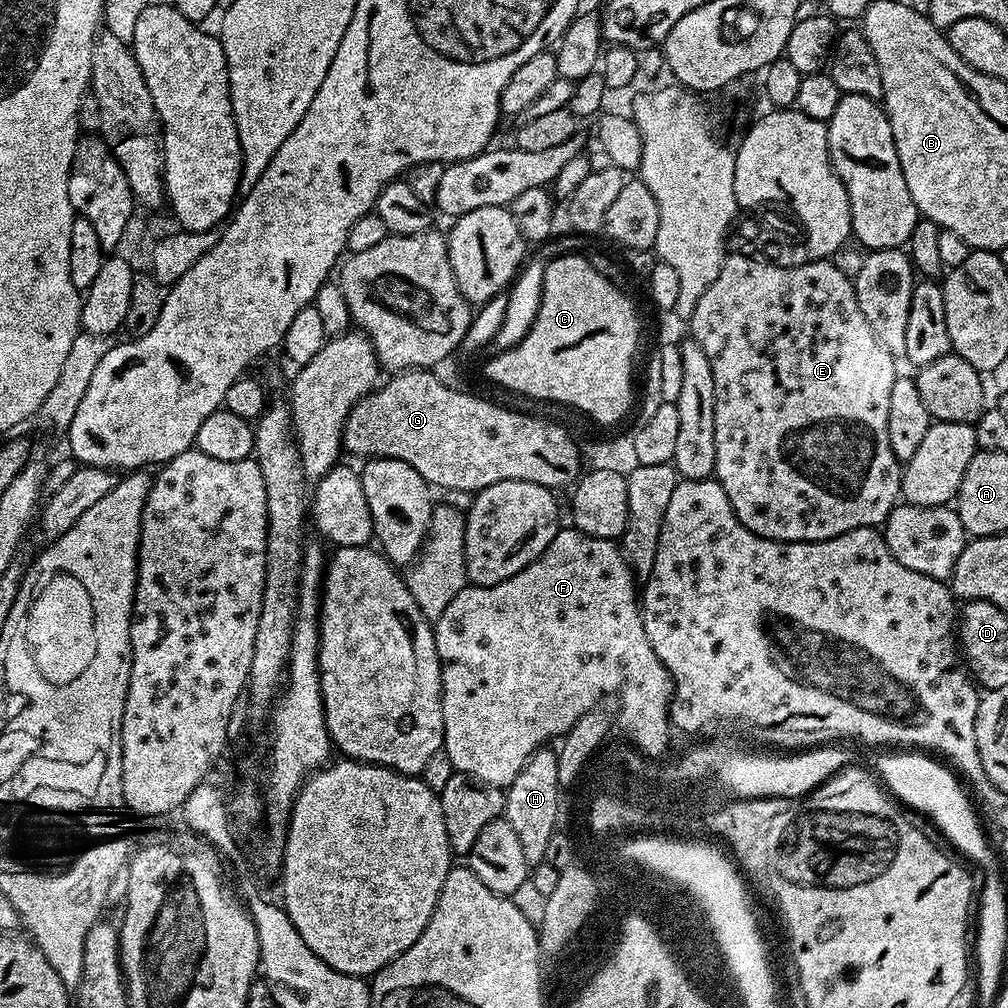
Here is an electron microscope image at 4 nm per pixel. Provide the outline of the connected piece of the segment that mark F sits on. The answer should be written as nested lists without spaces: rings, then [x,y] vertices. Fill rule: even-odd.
[[[575,526],[561,527],[556,537],[546,546],[546,550],[530,566],[518,570],[510,578],[498,582],[494,586],[465,586],[461,592],[442,610],[442,614],[434,621],[436,633],[436,649],[440,659],[440,677],[444,687],[444,747],[443,752],[450,758],[453,769],[464,772],[468,776],[478,778],[495,788],[507,789],[509,784],[518,778],[518,774],[526,766],[532,755],[545,747],[548,740],[563,738],[590,709],[601,703],[603,696],[620,695],[620,712],[618,708],[618,728],[628,728],[636,740],[640,740],[649,754],[660,752],[664,748],[664,718],[670,713],[674,685],[668,675],[666,666],[654,654],[644,629],[644,614],[638,603],[638,588],[634,583],[634,573],[628,567],[623,551],[613,541],[587,536]]]

